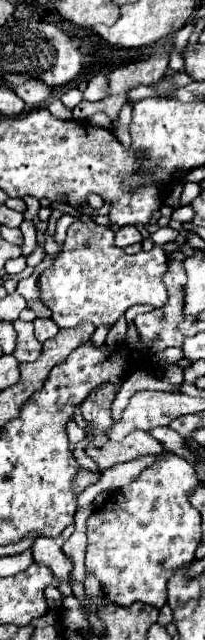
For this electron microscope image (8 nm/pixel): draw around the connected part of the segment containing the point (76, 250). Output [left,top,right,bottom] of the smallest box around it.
[39,221,178,327]

